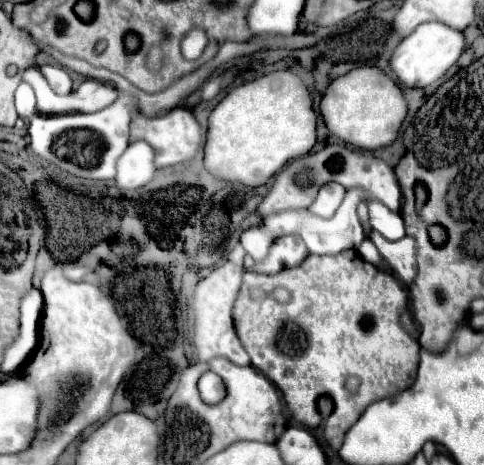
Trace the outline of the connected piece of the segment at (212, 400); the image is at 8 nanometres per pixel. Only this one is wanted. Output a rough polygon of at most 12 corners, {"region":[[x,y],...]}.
{"region":[[212,371],[198,381],[202,399],[216,405],[226,397],[226,385]]}

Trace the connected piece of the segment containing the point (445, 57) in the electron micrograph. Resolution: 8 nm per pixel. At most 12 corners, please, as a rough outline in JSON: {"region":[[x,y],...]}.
{"region":[[422,23],[396,47],[390,65],[404,87],[444,77],[464,35]]}

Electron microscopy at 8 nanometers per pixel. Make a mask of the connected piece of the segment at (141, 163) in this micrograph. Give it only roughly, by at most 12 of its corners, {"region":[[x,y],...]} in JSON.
{"region":[[132,143],[118,159],[116,187],[154,179],[154,149]]}

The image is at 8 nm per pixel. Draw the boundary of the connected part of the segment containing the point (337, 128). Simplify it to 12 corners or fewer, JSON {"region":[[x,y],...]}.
{"region":[[380,67],[336,77],[326,127],[374,151],[398,137],[408,103]]}

